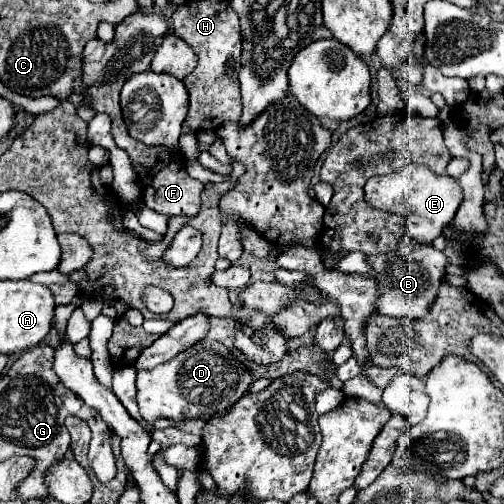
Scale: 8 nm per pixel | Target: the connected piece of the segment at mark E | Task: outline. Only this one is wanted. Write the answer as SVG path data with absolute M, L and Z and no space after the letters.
M409 163L391 175L371 177L365 183L364 192L367 201L375 207L389 213L401 213L407 221L407 233L415 241L427 245L433 243L433 239L439 237L441 231L453 221L455 211L463 201L463 189L457 179L449 175L437 175L421 163Z

